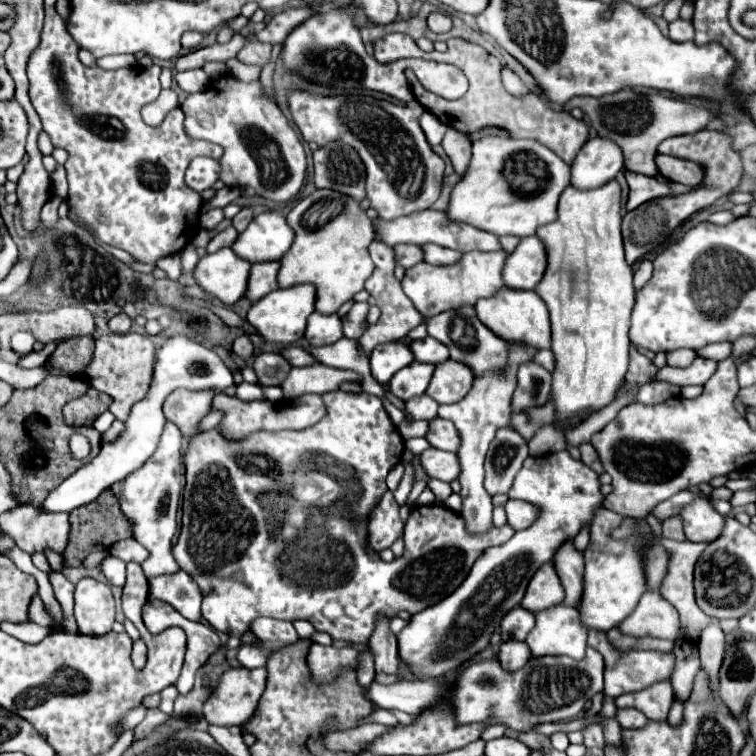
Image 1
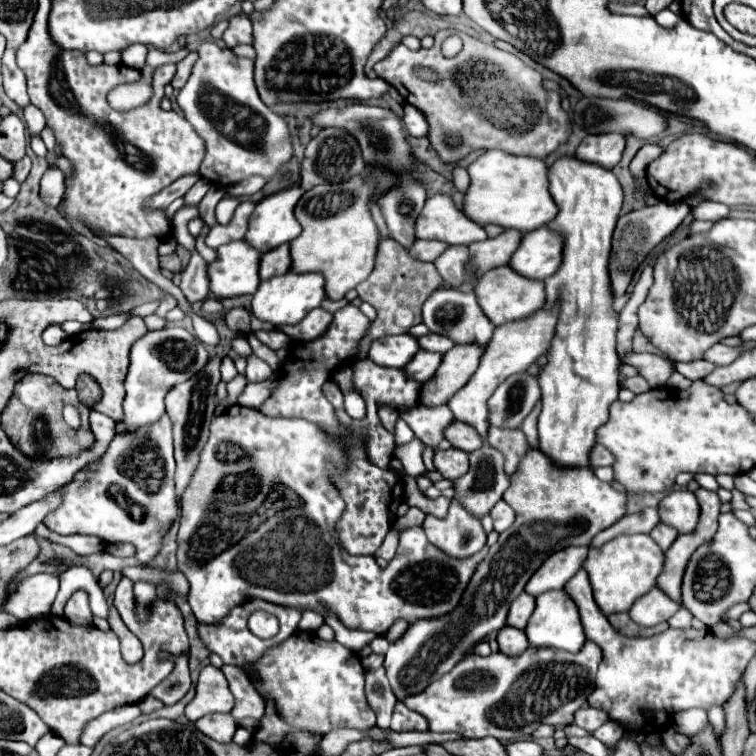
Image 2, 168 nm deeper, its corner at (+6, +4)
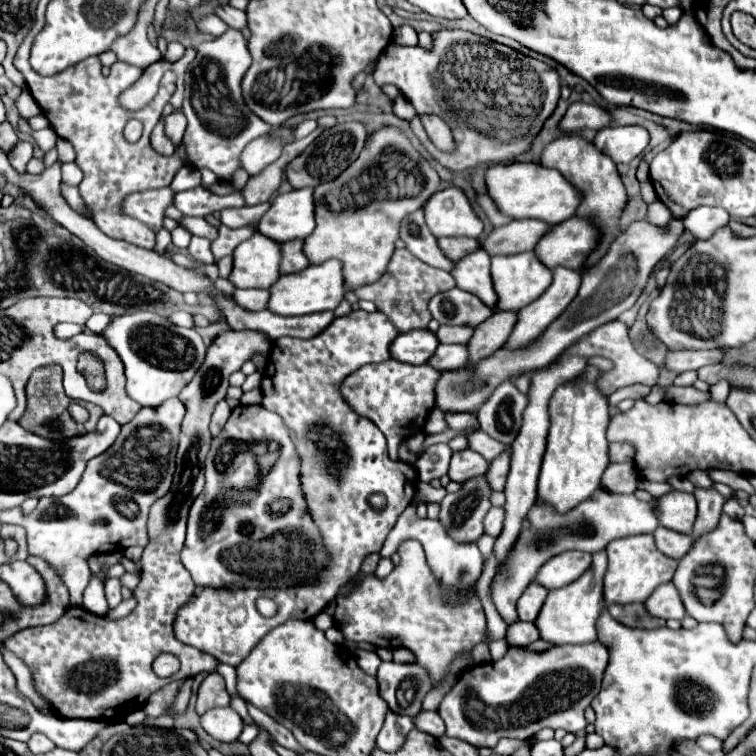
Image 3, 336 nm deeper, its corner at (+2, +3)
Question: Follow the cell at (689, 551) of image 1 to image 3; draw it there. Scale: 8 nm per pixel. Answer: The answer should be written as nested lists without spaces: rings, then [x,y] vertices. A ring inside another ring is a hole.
[[[696,488],[694,498],[698,502],[698,518],[694,524],[692,538],[698,538],[698,534],[706,534],[708,530],[716,528],[716,522],[720,520],[722,506],[724,506],[724,496],[716,492],[714,488]]]

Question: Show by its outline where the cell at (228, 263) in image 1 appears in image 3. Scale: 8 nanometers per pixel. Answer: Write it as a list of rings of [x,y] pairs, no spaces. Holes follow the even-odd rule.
[[[256,232],[234,250],[230,282],[236,288],[270,288],[280,278],[280,242]]]

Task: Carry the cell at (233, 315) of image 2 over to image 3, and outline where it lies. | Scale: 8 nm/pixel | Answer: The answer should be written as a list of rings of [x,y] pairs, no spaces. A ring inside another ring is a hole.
[[[260,288],[236,290],[234,292],[234,298],[246,310],[262,310],[262,308],[268,308],[268,290],[260,290]]]

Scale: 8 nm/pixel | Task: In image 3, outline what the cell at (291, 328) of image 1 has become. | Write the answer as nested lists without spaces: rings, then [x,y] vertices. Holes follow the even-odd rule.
[[[328,260],[324,264],[312,264],[302,272],[286,274],[282,276],[272,288],[270,288],[270,310],[280,316],[304,316],[314,314],[322,310],[336,310],[336,306],[344,300],[346,288],[344,288],[344,276],[342,276],[342,262]]]

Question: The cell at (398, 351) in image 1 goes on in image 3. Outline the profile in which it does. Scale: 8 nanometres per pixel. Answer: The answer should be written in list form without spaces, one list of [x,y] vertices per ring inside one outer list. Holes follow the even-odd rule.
[[[412,330],[400,334],[392,346],[390,354],[398,362],[408,362],[408,364],[426,364],[432,354],[438,348],[438,336],[430,330]]]

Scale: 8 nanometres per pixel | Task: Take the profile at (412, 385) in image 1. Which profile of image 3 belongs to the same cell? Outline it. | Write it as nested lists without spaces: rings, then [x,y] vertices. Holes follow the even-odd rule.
[[[440,344],[436,354],[432,356],[430,366],[434,366],[438,372],[444,370],[456,370],[462,368],[468,362],[468,346],[466,344]]]

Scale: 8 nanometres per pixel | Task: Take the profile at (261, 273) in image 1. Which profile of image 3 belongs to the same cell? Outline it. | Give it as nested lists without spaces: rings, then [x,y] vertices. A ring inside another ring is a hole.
[[[290,240],[290,242],[282,244],[282,248],[284,248],[284,262],[280,266],[282,268],[280,274],[300,272],[300,270],[310,266],[306,254],[302,252],[302,246],[304,246],[304,240]]]

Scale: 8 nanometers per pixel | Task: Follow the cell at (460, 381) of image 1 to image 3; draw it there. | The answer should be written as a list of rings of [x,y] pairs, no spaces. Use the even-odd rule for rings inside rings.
[[[496,310],[486,322],[476,326],[474,336],[468,342],[468,350],[472,352],[468,366],[492,356],[498,348],[502,348],[508,340],[508,334],[512,332],[512,326],[516,324],[516,318],[518,314],[514,310]]]

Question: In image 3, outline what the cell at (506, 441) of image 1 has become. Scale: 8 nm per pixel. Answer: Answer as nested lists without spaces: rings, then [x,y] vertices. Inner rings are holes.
[[[474,478],[472,482],[462,484],[462,490],[456,494],[446,494],[446,498],[440,502],[440,516],[438,520],[442,522],[442,526],[446,528],[446,534],[450,538],[454,538],[456,542],[464,544],[464,542],[476,542],[482,534],[484,534],[484,514],[490,510],[490,494],[492,490],[488,490],[488,482],[486,478]]]

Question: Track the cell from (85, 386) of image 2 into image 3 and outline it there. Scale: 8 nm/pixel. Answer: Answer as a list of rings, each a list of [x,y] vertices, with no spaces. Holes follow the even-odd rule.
[[[80,354],[80,358],[78,358],[78,370],[80,370],[80,374],[88,380],[88,386],[92,388],[92,390],[96,390],[96,392],[100,392],[100,390],[104,390],[104,386],[106,386],[106,376],[104,376],[104,366],[102,366],[102,362],[100,362],[100,358],[96,358],[94,354]]]

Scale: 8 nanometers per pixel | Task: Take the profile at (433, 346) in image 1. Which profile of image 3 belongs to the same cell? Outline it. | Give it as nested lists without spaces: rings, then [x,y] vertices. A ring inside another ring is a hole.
[[[440,326],[436,334],[442,344],[466,344],[472,338],[474,328],[472,326]]]

